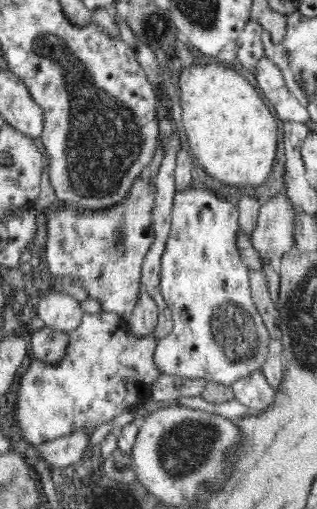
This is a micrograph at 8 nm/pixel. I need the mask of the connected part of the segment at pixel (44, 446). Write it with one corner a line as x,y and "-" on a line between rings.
76,431
64,437
37,445
38,453
43,457
48,467
56,473
69,465
79,462
89,449
90,433

